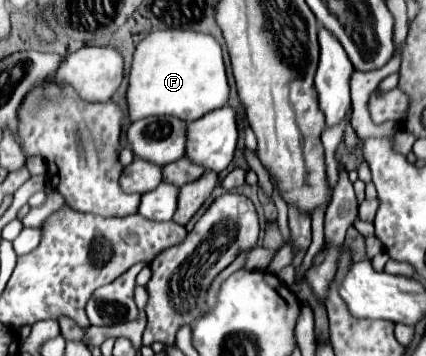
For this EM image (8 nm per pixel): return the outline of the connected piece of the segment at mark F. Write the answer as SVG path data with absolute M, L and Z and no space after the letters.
M185 29L149 33L135 47L125 99L131 121L151 115L173 115L189 123L223 107L229 99L229 85L221 45L211 35Z

